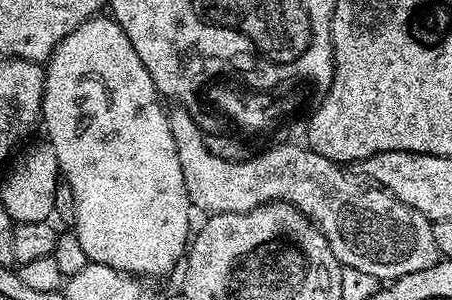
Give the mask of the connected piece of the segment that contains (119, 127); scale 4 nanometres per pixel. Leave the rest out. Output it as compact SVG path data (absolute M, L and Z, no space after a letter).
M93 17L87 19L82 25L78 25L78 29L74 29L74 33L67 35L56 46L56 52L52 54L52 58L47 60L44 73L42 127L48 130L46 139L52 144L54 153L58 157L63 182L68 183L74 193L76 207L74 234L78 237L78 241L82 241L82 249L86 249L86 257L89 261L110 265L133 277L164 275L167 271L174 270L176 262L178 262L178 267L181 260L185 258L186 248L190 243L188 226L192 223L194 208L186 193L186 181L182 181L182 165L178 165L178 149L174 149L174 133L172 132L170 115L167 110L164 112L163 105L165 106L162 102L162 96L156 90L150 73L146 73L146 65L142 65L138 53L134 53L134 45L130 45L130 37L126 37L126 33L122 33L120 26L111 17Z

